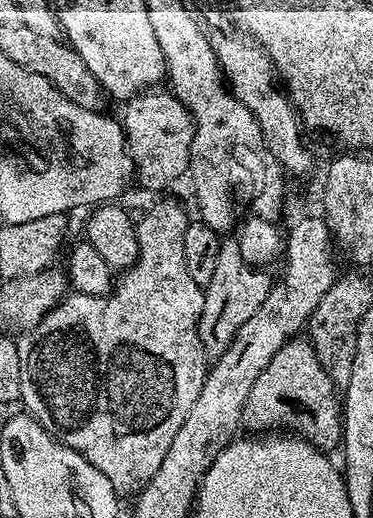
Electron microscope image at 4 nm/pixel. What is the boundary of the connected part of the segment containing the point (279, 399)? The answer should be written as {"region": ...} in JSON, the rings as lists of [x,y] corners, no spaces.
{"region":[[[292,337],[261,369],[261,377],[257,377],[245,401],[242,426],[251,433],[271,433],[274,427],[288,427],[288,432],[306,439],[319,451],[331,453],[343,441],[342,418],[340,392],[315,356],[313,345],[306,338]]]}

